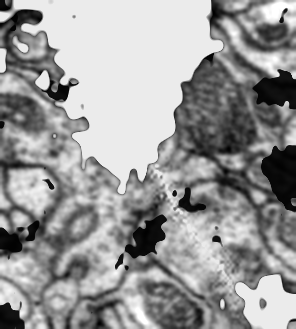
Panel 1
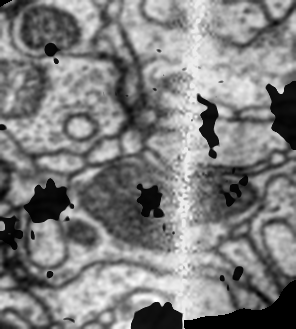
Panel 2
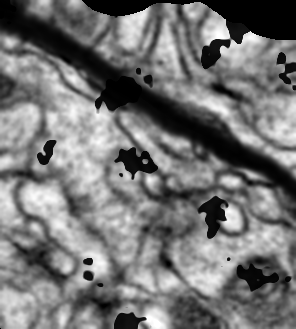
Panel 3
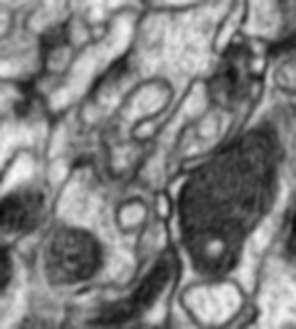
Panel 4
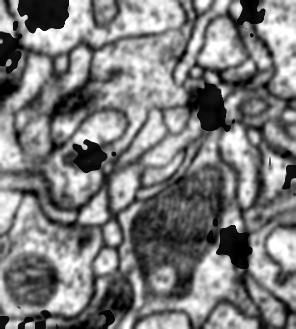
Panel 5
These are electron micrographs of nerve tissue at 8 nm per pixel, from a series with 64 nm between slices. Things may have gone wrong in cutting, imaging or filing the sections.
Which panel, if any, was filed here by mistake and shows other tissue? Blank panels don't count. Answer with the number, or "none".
none

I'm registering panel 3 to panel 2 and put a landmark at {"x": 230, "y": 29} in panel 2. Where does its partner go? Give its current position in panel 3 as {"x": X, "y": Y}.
{"x": 55, "y": 195}

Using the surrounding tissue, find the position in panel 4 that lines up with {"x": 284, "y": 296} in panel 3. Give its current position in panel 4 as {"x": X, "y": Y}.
{"x": 63, "y": 282}

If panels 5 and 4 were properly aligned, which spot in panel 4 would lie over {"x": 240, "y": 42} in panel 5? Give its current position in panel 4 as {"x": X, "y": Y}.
{"x": 281, "y": 9}

